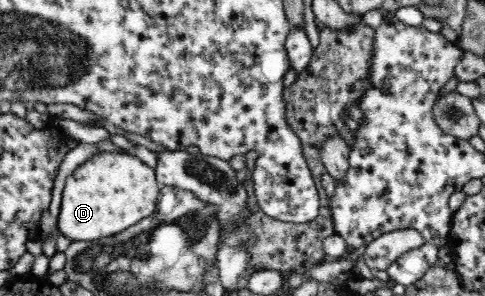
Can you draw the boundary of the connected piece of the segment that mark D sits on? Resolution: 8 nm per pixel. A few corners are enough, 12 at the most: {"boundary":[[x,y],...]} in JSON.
{"boundary":[[98,151],[66,177],[58,217],[73,240],[155,213],[156,173]]}

